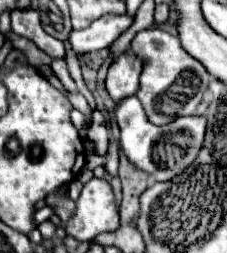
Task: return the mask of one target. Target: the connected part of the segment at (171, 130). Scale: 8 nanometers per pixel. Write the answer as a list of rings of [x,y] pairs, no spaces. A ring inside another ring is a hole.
[[[136,96],[124,98],[122,102],[116,104],[116,122],[120,126],[120,146],[126,152],[128,160],[136,168],[152,174],[158,182],[166,182],[174,178],[196,160],[206,132],[206,120],[198,116],[178,118],[178,122],[172,122],[164,128],[150,124]]]

